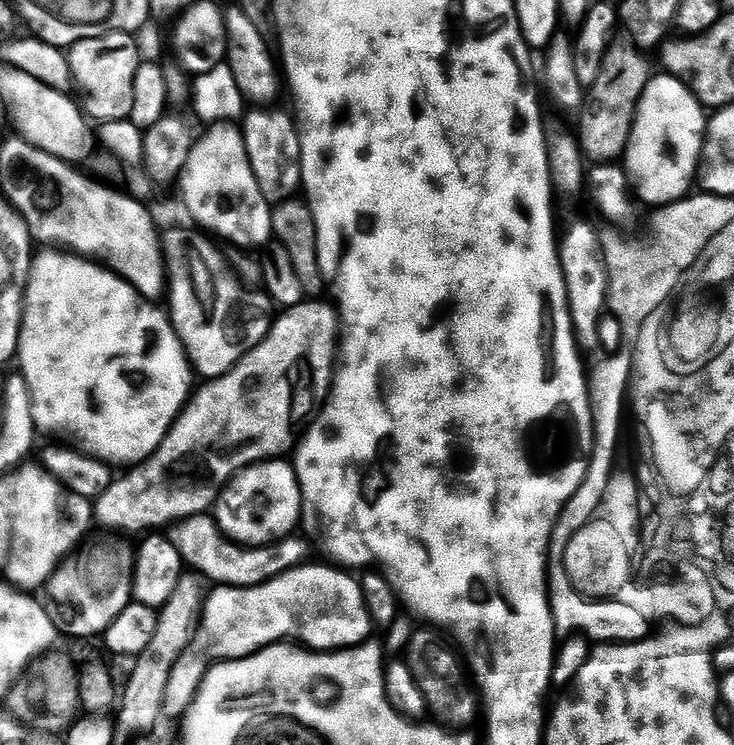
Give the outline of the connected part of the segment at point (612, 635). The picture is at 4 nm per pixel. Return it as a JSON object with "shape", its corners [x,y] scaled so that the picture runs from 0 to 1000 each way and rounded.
{"shape":[[[763,722],[753,723],[752,733],[747,737],[747,781],[752,808],[752,828],[757,836],[759,855],[794,855],[802,862],[865,862],[884,858],[886,836],[875,824],[869,824],[862,815],[847,813],[843,804],[786,804],[778,797],[779,791],[774,791],[767,768],[756,762],[763,756],[760,749],[767,737],[768,725]]]}

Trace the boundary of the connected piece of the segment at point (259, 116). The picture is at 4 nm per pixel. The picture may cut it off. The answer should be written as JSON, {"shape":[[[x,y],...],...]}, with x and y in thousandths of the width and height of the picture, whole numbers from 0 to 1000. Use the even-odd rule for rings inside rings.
{"shape":[[[349,142],[334,149],[330,157],[330,176],[335,207],[341,212],[341,223],[346,228],[346,239],[351,239],[351,250],[357,260],[368,271],[398,266],[405,262],[411,247],[409,235],[409,173],[399,157],[387,150],[375,150],[371,142]]]}

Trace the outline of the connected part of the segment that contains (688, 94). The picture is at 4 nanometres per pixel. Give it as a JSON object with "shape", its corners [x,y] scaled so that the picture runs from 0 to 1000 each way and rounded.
{"shape":[[[909,99],[890,101],[869,137],[858,191],[847,211],[847,224],[871,272],[873,268],[887,277],[920,274],[944,256],[954,211],[959,208],[965,162],[959,141],[932,109]]]}

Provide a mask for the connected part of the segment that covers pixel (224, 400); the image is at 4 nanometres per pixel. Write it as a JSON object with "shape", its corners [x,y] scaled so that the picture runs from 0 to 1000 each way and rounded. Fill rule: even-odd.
{"shape":[[[420,400],[406,411],[386,415],[380,420],[383,424],[377,423],[372,428],[371,439],[366,440],[362,454],[357,459],[351,459],[351,464],[342,467],[308,502],[279,509],[274,514],[278,517],[274,521],[271,517],[263,525],[256,541],[251,544],[251,550],[245,554],[245,560],[234,569],[234,576],[229,579],[226,588],[215,599],[215,604],[210,611],[204,616],[196,617],[192,623],[176,627],[170,632],[174,634],[170,639],[159,638],[154,643],[153,651],[138,666],[131,667],[128,672],[129,702],[132,705],[138,703],[142,709],[149,709],[153,714],[196,714],[195,717],[207,717],[214,711],[223,711],[223,707],[228,710],[230,706],[238,706],[245,699],[253,698],[260,693],[279,691],[300,670],[300,662],[305,659],[307,650],[312,644],[317,644],[331,628],[339,628],[342,623],[358,623],[362,617],[379,617],[391,613],[402,603],[411,581],[416,579],[417,570],[426,562],[433,545],[440,544],[441,538],[447,536],[447,525],[452,521],[452,507],[460,493],[460,468],[466,460],[463,420],[446,401],[443,403],[441,400]]]}

